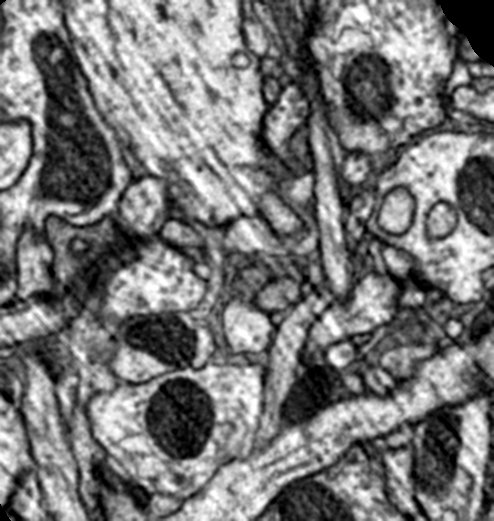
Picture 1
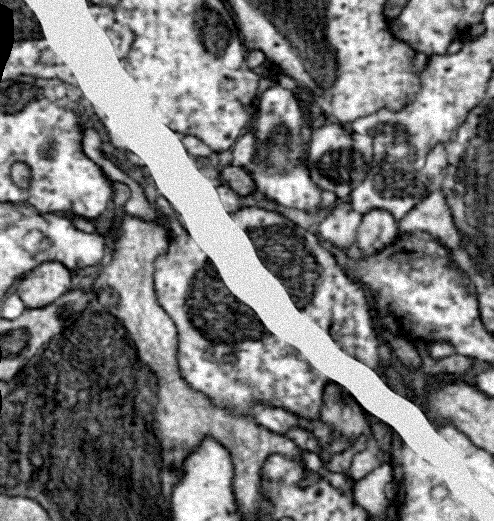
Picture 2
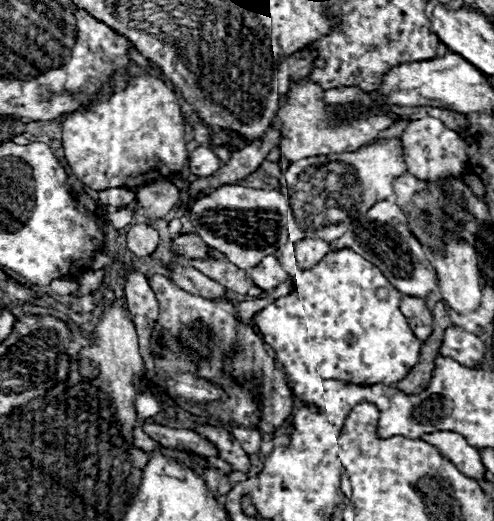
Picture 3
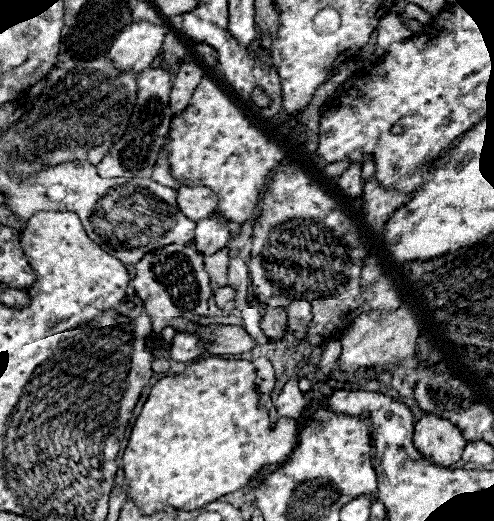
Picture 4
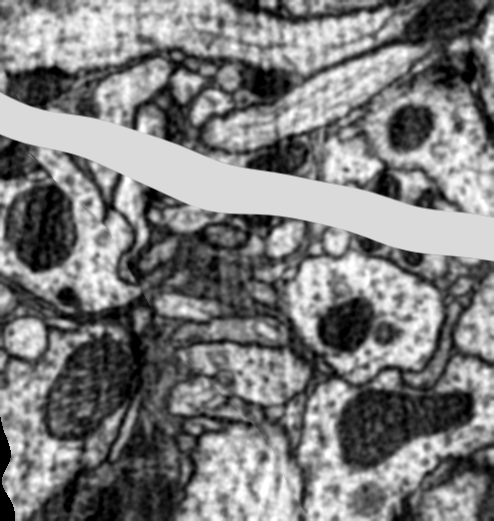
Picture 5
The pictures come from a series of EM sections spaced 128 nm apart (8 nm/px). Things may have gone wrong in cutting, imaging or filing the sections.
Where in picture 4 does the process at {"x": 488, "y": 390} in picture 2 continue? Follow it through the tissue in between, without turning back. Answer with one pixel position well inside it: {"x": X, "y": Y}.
{"x": 241, "y": 8}

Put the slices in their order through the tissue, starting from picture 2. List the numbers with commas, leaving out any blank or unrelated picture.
2, 4, 3, 5, 1

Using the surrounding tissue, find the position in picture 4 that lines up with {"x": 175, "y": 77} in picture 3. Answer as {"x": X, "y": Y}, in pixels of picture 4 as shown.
{"x": 123, "y": 425}

